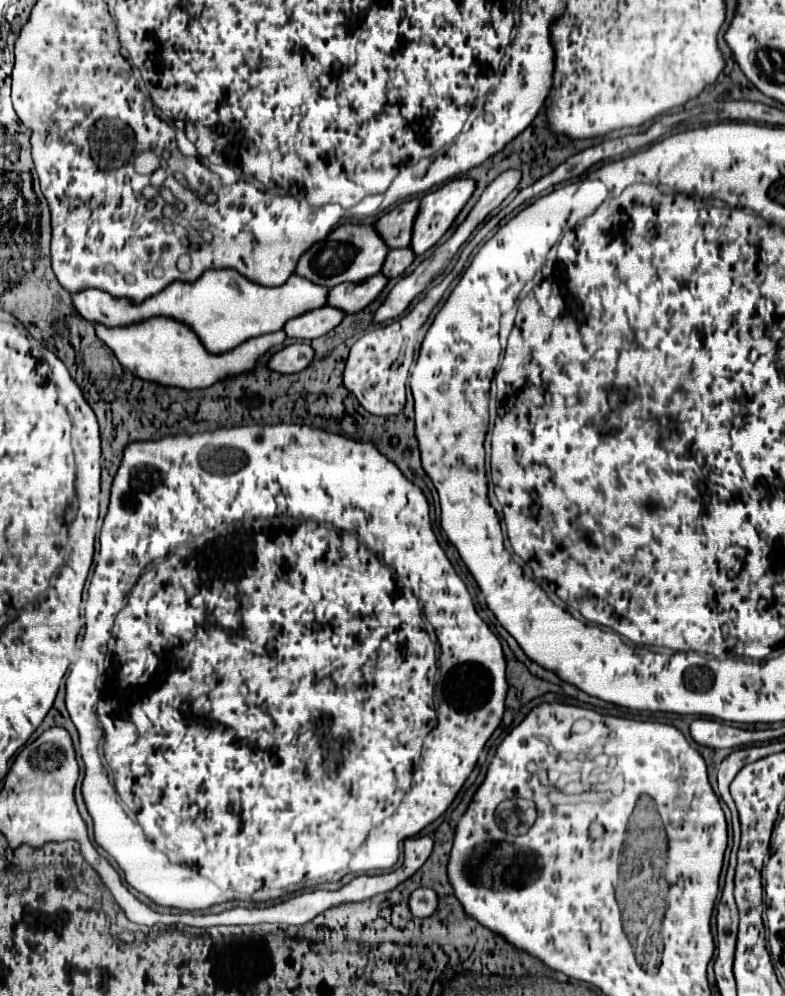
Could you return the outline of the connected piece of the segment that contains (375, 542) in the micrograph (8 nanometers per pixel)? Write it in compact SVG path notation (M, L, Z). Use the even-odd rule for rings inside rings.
M276 424L276 426L236 426L236 428L224 428L214 430L206 434L182 434L182 436L170 436L160 438L158 442L132 442L124 450L122 464L116 472L112 494L110 494L110 508L104 518L104 526L100 532L100 552L94 568L94 576L88 588L86 598L86 634L82 640L80 658L74 664L70 676L66 678L66 708L68 714L78 728L80 734L80 754L86 766L84 782L82 782L82 796L86 802L86 808L94 822L94 840L118 862L118 866L124 870L126 882L150 898L158 906L170 906L180 910L204 910L214 904L222 904L228 900L248 900L248 902L266 902L272 898L282 896L288 890L298 888L314 888L322 882L338 882L344 872L366 872L366 870L390 870L398 858L400 858L400 846L406 838L412 838L414 834L420 834L422 828L432 824L436 818L440 818L448 806L454 802L456 794L472 774L488 738L494 734L494 730L500 726L504 716L504 700L508 692L506 682L506 662L500 640L494 636L494 632L488 628L488 624L478 616L474 600L462 582L462 578L456 574L454 566L450 564L448 556L444 554L442 546L438 544L432 524L430 524L430 506L424 496L424 492L410 482L394 462L390 462L384 454L378 452L378 448L372 442L358 442L342 434L332 434L320 428L312 428L306 424ZM436 644L442 648L440 656L436 652ZM106 700L108 718L98 718L98 702ZM102 742L106 768L102 764L102 756L98 750L98 744Z

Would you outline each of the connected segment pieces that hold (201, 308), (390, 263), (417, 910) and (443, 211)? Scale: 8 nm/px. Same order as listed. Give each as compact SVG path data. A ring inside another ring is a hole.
M206 270L196 282L186 284L186 282L172 282L170 286L166 286L162 292L158 292L156 296L144 300L142 304L132 304L130 300L126 302L126 298L112 298L106 292L100 292L96 288L88 288L82 290L80 294L74 294L74 308L78 310L78 314L82 314L82 318L86 318L88 322L102 322L104 326L132 326L134 322L142 322L146 318L156 318L156 316L164 316L164 318L174 318L186 326L190 326L190 330L194 330L194 334L198 334L200 342L206 346L206 350L216 352L216 354L224 354L226 350L232 350L234 346L240 346L240 342L246 342L254 336L262 336L268 332L278 332L284 328L284 324L290 318L296 318L304 312L322 308L326 304L326 294L328 288L318 286L302 276L292 276L284 286L278 288L264 288L258 286L246 278L242 278L238 272L234 270Z
M402 248L402 250L390 250L386 262L384 262L384 268L382 268L382 274L388 276L388 278L396 278L400 274L404 274L404 270L414 262L414 254L410 248Z
M418 888L410 896L410 910L418 918L428 918L436 912L438 908L438 896L432 888Z
M454 178L438 190L432 190L422 196L420 214L416 218L410 242L414 254L424 254L448 232L448 228L462 212L474 190L476 180Z

